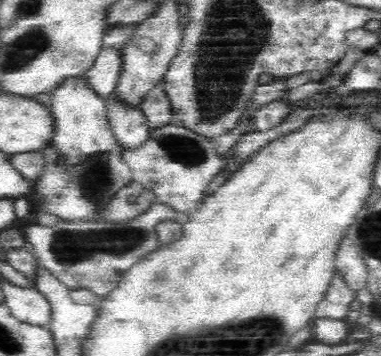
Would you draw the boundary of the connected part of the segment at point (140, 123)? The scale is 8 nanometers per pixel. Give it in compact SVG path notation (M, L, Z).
M114 93L107 103L107 122L115 135L118 149L125 153L135 153L149 140L151 130L139 108L127 108L114 100Z

